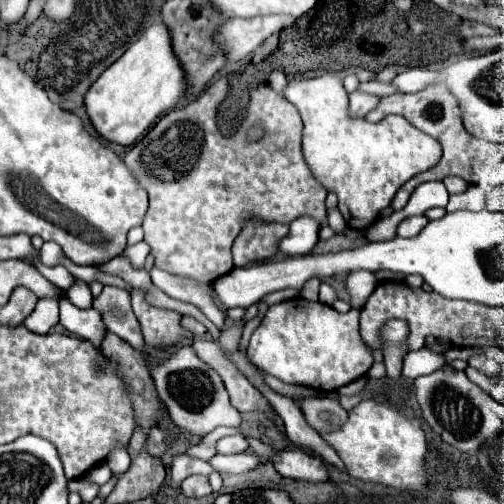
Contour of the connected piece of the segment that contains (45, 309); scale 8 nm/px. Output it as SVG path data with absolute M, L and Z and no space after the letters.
M58 296L58 298L44 298L44 300L40 300L38 304L36 304L36 308L34 308L34 312L26 318L26 328L28 330L32 330L32 332L36 332L36 334L48 334L48 330L58 322L58 300L60 300L62 296Z

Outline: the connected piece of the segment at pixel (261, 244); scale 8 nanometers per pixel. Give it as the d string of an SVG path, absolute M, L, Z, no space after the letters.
M248 218L240 236L232 244L234 266L246 266L250 262L272 258L278 252L278 240L284 238L286 232L286 224Z

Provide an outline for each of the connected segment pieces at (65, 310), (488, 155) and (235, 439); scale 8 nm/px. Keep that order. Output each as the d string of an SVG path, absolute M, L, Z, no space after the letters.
M60 300L60 324L69 334L92 342L94 348L100 352L100 342L106 334L106 324L96 308L78 310L68 300Z
M430 86L430 88L424 88L424 90L416 92L416 94L384 96L384 98L380 98L380 104L366 116L366 120L380 122L388 114L404 116L414 128L418 128L424 134L436 138L442 144L442 150L444 150L444 160L440 160L438 166L434 166L428 172L422 172L422 174L414 176L412 180L408 180L398 190L398 194L394 196L394 200L390 204L392 210L402 210L406 206L410 194L414 192L414 188L418 184L422 184L422 182L428 182L428 180L444 180L448 176L458 176L458 178L466 180L468 184L476 184L478 182L478 174L482 172L486 162L492 162L492 158L496 156L494 150L500 148L498 144L490 144L490 142L478 140L478 138L470 136L468 132L464 132L464 126L462 126L462 120L460 120L460 112L458 112L458 102L454 100L454 96L450 96L450 92L444 86Z
M236 434L236 436L226 436L226 438L220 438L218 444L216 444L216 450L222 452L222 454L236 454L236 452L244 452L248 448L248 442L246 442L246 436L244 434Z

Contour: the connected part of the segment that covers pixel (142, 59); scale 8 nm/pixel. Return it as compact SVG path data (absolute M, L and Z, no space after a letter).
M158 22L144 29L124 56L98 76L84 96L84 108L98 136L120 146L132 146L160 114L168 112L182 100L182 92L182 68L170 48L166 26Z

